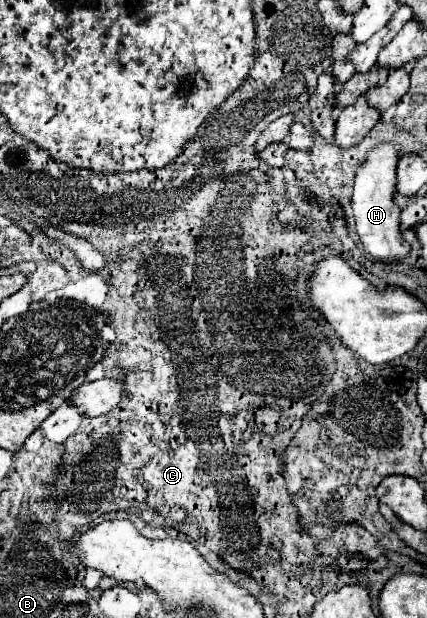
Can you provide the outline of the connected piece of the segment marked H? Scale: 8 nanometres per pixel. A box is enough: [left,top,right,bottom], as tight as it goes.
[353,144,409,262]

